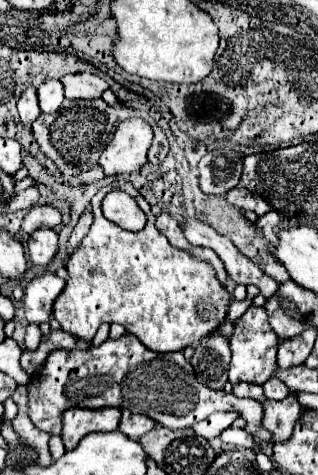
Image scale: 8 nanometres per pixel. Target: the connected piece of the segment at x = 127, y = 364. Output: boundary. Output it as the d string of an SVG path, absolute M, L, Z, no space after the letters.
M124 334L118 340L108 338L100 346L92 346L86 350L78 350L78 348L70 350L70 352L68 350L52 350L48 354L44 366L28 382L28 416L40 430L44 430L48 434L60 434L60 428L62 428L60 416L68 408L106 408L106 406L114 406L120 410L128 408L134 414L146 414L152 420L156 420L158 424L172 428L172 430L188 428L188 426L208 418L212 412L238 412L246 420L244 430L260 440L260 448L266 448L272 440L272 432L264 432L264 428L260 428L264 408L258 400L238 398L234 394L216 392L216 390L206 388L204 384L200 384L194 378L194 368L184 358L182 352L168 352L168 354L152 352L152 350L144 348L144 344L132 334Z

